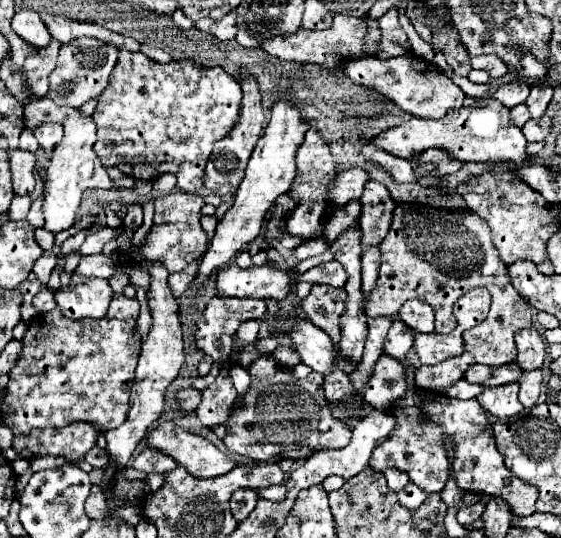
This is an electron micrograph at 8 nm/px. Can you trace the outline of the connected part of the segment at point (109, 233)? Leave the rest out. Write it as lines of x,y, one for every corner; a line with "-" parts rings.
105,227
105,229
99,229
99,231
91,231
85,239
85,243
81,245
81,255
91,255
91,253
101,253
103,245
111,239
117,239
121,233
125,231
125,227

